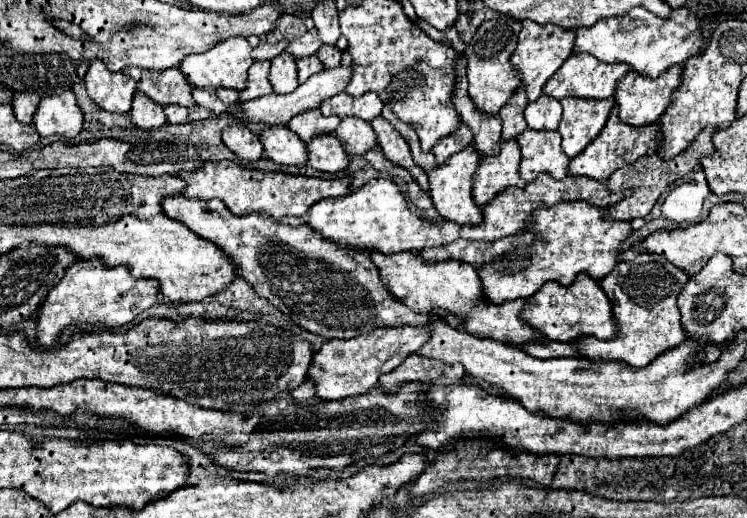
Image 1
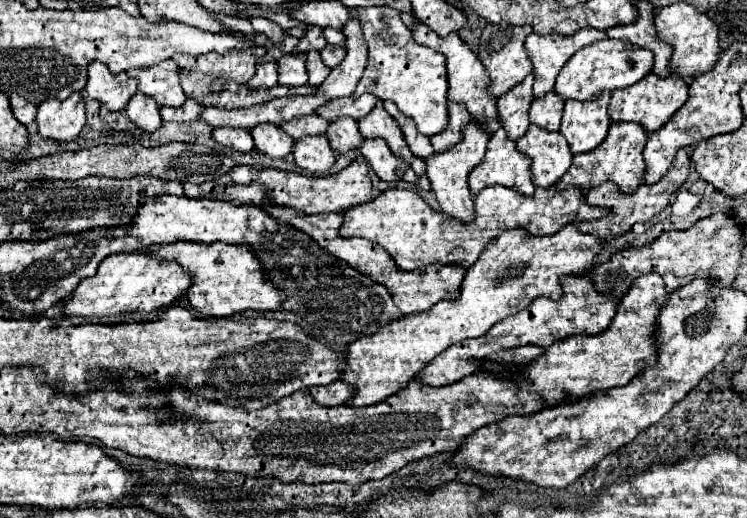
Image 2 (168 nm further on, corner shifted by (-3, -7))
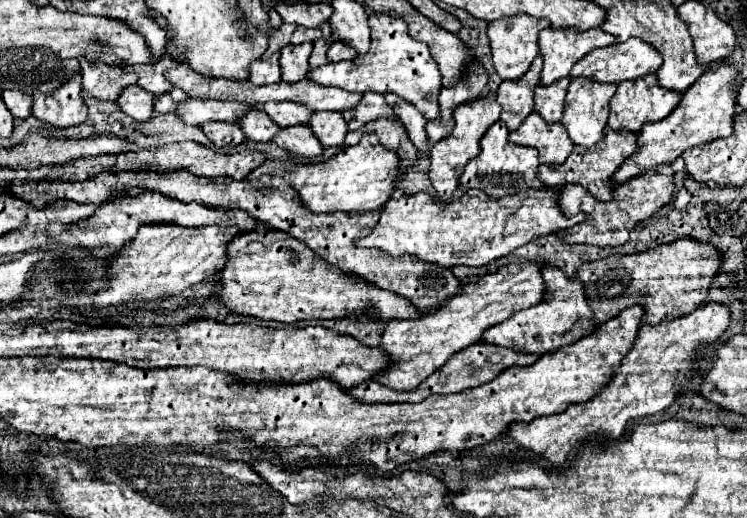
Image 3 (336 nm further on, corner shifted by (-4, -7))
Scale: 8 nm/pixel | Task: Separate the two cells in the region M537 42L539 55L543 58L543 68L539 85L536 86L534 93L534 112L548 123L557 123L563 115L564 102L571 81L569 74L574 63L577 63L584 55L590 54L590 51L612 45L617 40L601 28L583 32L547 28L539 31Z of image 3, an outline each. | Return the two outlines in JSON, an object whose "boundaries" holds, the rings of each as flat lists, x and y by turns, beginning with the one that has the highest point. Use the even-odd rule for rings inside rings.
{"boundaries":[[[601,28,576,32,574,30,542,29,538,37,539,55,543,58,540,85,549,86,569,77,574,63,590,51,617,42]],[[565,77,549,86,536,86,533,98,534,112,544,121,557,123,561,120,570,81,569,77]]]}

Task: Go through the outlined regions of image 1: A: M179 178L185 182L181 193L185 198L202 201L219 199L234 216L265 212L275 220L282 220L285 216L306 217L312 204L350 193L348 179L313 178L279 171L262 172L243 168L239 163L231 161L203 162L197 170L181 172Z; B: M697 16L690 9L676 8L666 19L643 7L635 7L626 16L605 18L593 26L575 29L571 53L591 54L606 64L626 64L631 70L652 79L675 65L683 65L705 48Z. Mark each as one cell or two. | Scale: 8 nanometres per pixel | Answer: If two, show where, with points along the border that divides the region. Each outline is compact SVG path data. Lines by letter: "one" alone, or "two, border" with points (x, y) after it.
A: one
B: one

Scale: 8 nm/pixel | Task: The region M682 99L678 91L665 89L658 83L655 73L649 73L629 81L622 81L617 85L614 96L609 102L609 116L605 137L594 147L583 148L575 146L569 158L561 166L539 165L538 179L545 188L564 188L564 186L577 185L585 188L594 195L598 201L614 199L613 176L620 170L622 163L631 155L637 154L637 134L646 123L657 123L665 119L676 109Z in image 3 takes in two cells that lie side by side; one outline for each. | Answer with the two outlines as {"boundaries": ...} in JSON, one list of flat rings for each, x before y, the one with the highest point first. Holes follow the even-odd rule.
{"boundaries":[[[649,73,639,79,622,81,617,85,614,96,610,98,607,127,613,131,626,130,639,134,646,123,657,123,668,117,681,99,682,94,678,91,661,87,655,73]],[[606,127,605,137,594,145,594,147,583,148,575,146,569,158,561,166,539,165,538,179,545,185,545,188,564,188,564,186,577,185,585,188,594,195,598,201,610,201,614,199,613,176,620,170,622,163,631,155,637,154,637,134,632,131,613,131]]]}

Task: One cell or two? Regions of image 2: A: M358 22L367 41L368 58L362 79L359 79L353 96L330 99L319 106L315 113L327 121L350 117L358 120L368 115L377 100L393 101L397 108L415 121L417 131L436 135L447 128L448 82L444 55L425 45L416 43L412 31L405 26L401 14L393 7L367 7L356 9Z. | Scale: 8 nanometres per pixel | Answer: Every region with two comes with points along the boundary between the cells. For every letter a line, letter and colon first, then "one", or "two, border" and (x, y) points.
A: two, border (353, 96), (368, 92), (378, 99)

